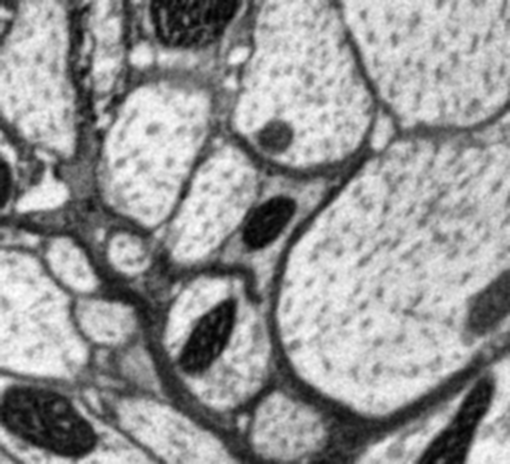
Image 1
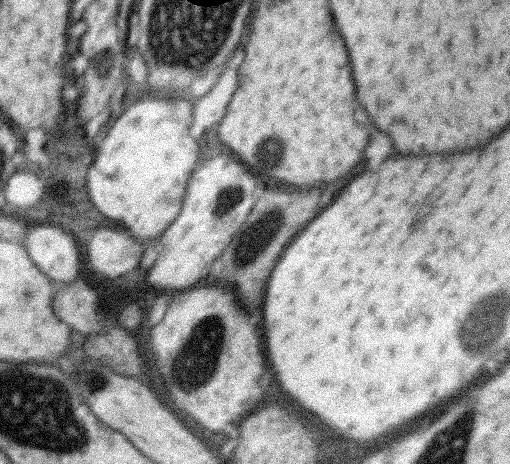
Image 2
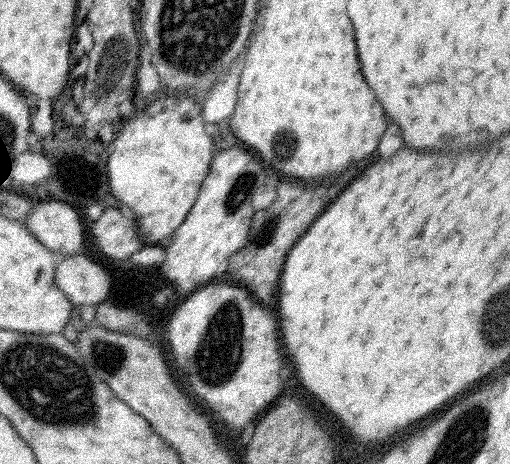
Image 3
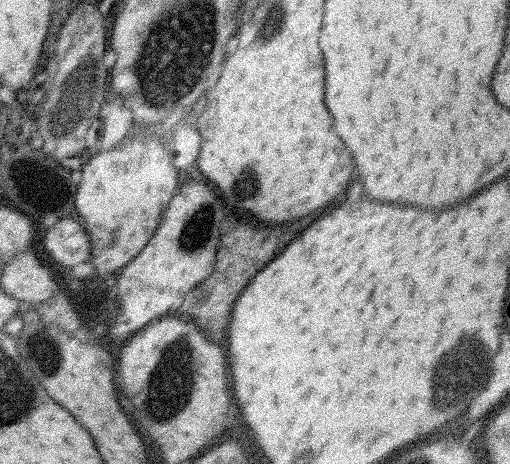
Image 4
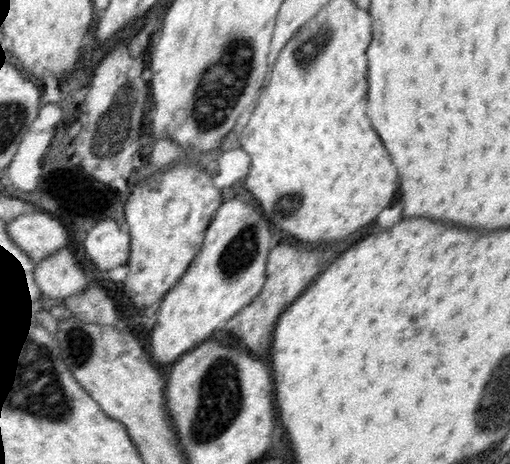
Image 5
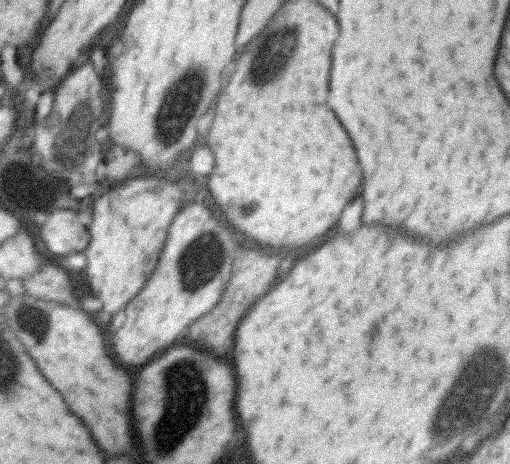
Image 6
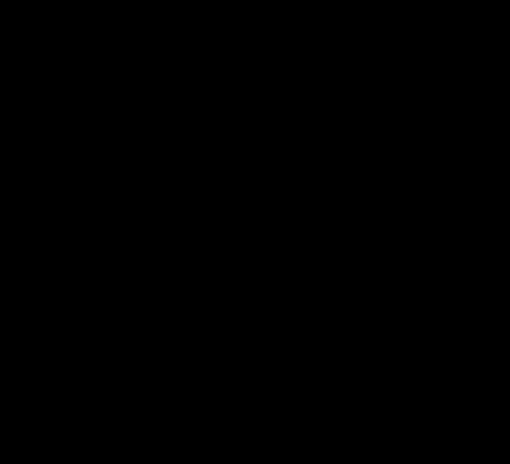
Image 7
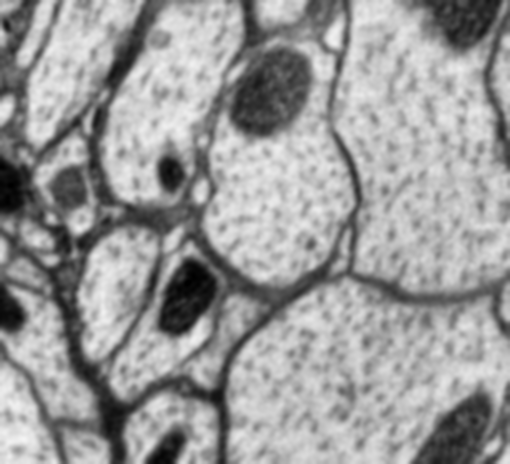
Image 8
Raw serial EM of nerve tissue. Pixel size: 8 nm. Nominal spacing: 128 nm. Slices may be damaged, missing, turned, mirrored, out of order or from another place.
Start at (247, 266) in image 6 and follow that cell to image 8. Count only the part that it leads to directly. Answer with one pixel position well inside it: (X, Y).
(204, 373)

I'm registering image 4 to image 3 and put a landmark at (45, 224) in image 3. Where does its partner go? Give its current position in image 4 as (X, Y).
(8, 235)

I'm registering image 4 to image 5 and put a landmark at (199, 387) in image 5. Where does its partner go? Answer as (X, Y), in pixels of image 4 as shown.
(148, 379)

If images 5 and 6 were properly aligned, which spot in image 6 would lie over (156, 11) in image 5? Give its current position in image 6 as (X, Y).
(120, 3)

